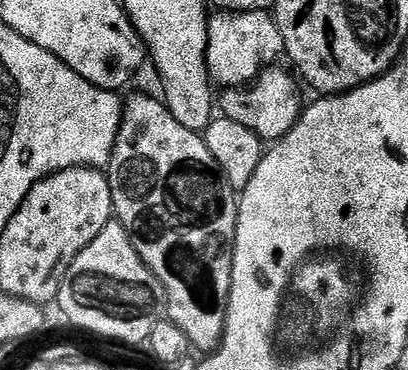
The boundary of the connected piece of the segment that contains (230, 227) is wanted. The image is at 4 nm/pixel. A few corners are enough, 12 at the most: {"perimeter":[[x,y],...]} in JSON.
{"perimeter":[[157,95],[126,96],[114,216],[164,316],[222,342],[238,200]]}

